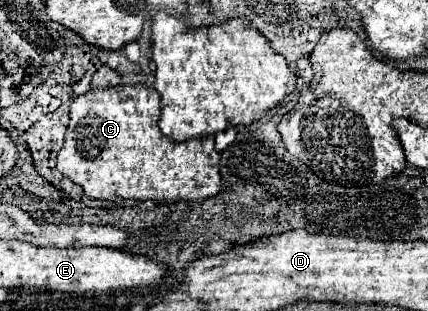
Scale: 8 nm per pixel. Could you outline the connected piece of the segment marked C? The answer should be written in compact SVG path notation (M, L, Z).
M119 85L113 89L93 89L85 95L79 95L69 105L69 127L65 135L63 149L57 157L57 169L83 187L87 197L105 199L105 201L201 201L215 197L219 193L221 177L219 177L219 153L213 147L213 137L189 139L183 143L173 143L159 131L159 115L161 115L161 97L153 87L145 85Z

